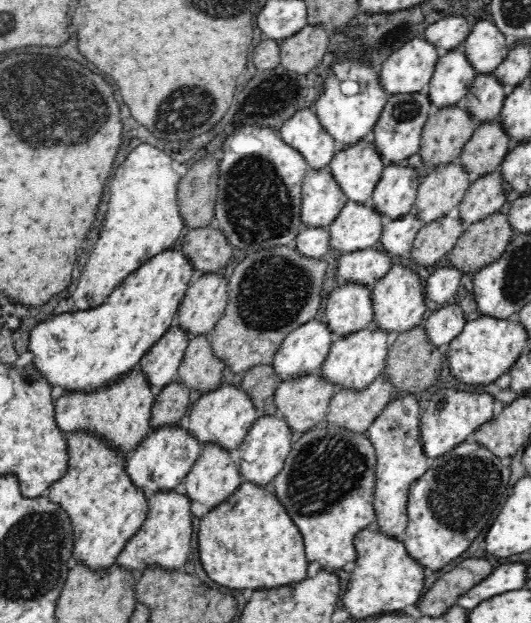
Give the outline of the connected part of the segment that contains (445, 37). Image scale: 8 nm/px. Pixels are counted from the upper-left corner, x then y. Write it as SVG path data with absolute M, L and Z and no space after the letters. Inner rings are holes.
M449 16L424 30L423 38L436 47L441 57L449 50L462 46L470 34L470 24L464 17Z

